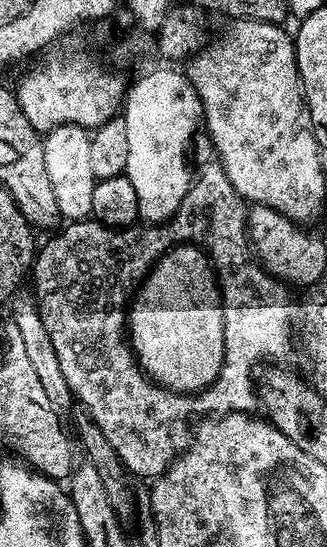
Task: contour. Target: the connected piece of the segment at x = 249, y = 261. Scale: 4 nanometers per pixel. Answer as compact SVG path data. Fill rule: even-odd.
M211 162L212 164L208 164L205 166L204 169L201 170L200 172L200 177L195 179L193 179L191 181L188 193L186 194L186 198L182 198L182 206L178 206L178 210L175 212L175 214L173 216L171 216L169 218L169 220L164 221L164 223L162 224L150 224L150 223L145 223L143 226L133 226L131 228L108 228L106 227L106 225L104 224L99 224L99 222L97 222L94 219L86 219L86 220L74 220L68 223L65 223L63 226L64 228L64 232L60 232L57 231L55 234L52 235L56 235L57 236L52 236L49 238L48 241L43 243L41 243L39 245L38 251L34 257L34 263L30 269L30 280L33 280L34 283L36 283L36 290L34 289L34 297L36 299L36 306L38 311L40 311L41 314L41 320L43 325L46 328L46 333L49 334L50 336L50 340L53 343L54 346L54 353L56 353L56 355L58 356L58 363L60 365L60 367L62 368L62 375L64 378L66 378L66 382L69 384L69 388L72 391L72 395L73 397L75 397L75 399L77 401L79 401L79 403L81 405L84 406L84 408L86 409L86 411L89 412L90 414L90 418L92 418L94 420L94 422L96 422L98 424L98 428L100 430L102 430L102 433L106 436L107 441L110 442L111 446L114 448L114 450L117 452L117 456L120 459L120 462L122 463L123 467L125 469L127 469L127 471L129 473L131 473L131 475L133 476L148 476L147 478L155 478L157 476L160 476L161 474L163 474L163 472L166 471L166 469L168 468L169 464L172 463L173 460L176 459L176 457L180 454L180 452L182 452L186 446L186 436L185 436L185 440L184 440L184 430L187 428L188 426L188 420L190 418L190 414L192 412L192 408L194 406L194 402L193 400L195 400L191 395L188 394L184 394L182 395L179 392L172 392L166 388L162 388L160 387L159 384L154 384L152 383L151 380L148 379L147 376L144 375L144 369L140 367L139 364L136 363L136 355L133 354L132 352L132 346L131 343L126 335L126 312L125 312L125 308L126 305L129 303L130 300L130 293L133 291L133 289L135 289L137 287L137 285L139 285L141 283L141 281L143 281L144 277L148 275L149 272L151 272L152 267L154 267L154 265L156 264L156 261L160 259L161 256L164 255L165 252L168 251L169 248L178 245L178 244L194 244L196 245L196 247L198 248L203 248L204 249L204 253L206 253L208 255L209 260L211 260L212 262L212 267L213 267L213 271L216 274L216 279L217 279L217 285L220 289L220 294L221 294L221 304L223 306L223 346L224 346L224 352L223 352L223 364L220 367L219 370L219 376L213 381L213 383L210 385L211 391L216 391L216 398L218 401L222 402L222 401L226 401L228 402L228 406L233 410L233 411L249 411L251 409L250 407L250 398L252 396L254 396L254 392L252 390L251 392L251 388L252 388L252 378L251 378L251 374L252 374L252 369L255 368L256 364L264 361L264 360L276 360L276 361L272 361L272 362L278 362L278 359L284 357L289 348L290 348L290 338L288 336L288 330L290 328L290 320L288 318L288 306L290 304L289 300L288 300L288 294L287 292L290 292L289 287L284 284L283 281L279 281L277 280L277 278L269 275L269 273L267 271L264 270L263 267L261 267L261 265L254 259L254 253L248 243L248 208L246 207L246 201L244 201L244 199L242 199L242 197L238 194L238 190L234 190L234 186L230 186L230 178L226 178L226 170L222 170L222 166L219 164L219 162Z

